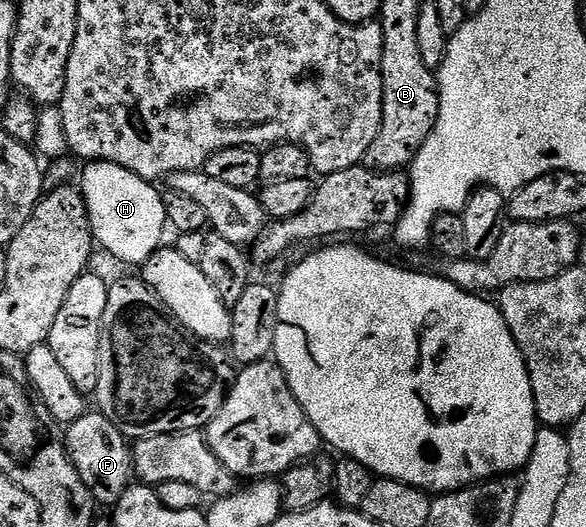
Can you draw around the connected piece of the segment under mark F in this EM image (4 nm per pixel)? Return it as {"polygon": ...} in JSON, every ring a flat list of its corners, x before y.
{"polygon":[[86,410,64,429,65,448,69,452,79,478,87,486,98,505,115,506,135,480,133,450,130,441,100,410]]}

